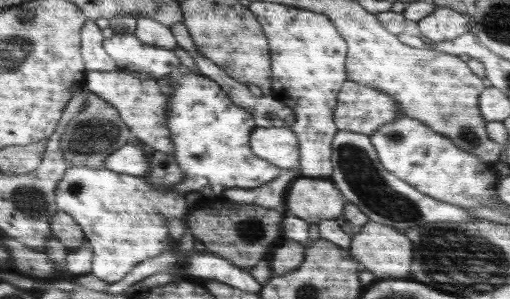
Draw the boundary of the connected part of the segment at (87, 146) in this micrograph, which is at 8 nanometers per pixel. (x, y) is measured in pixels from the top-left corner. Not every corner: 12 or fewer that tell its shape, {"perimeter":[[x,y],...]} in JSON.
{"perimeter":[[96,94],[67,124],[69,166],[103,166],[134,135]]}

